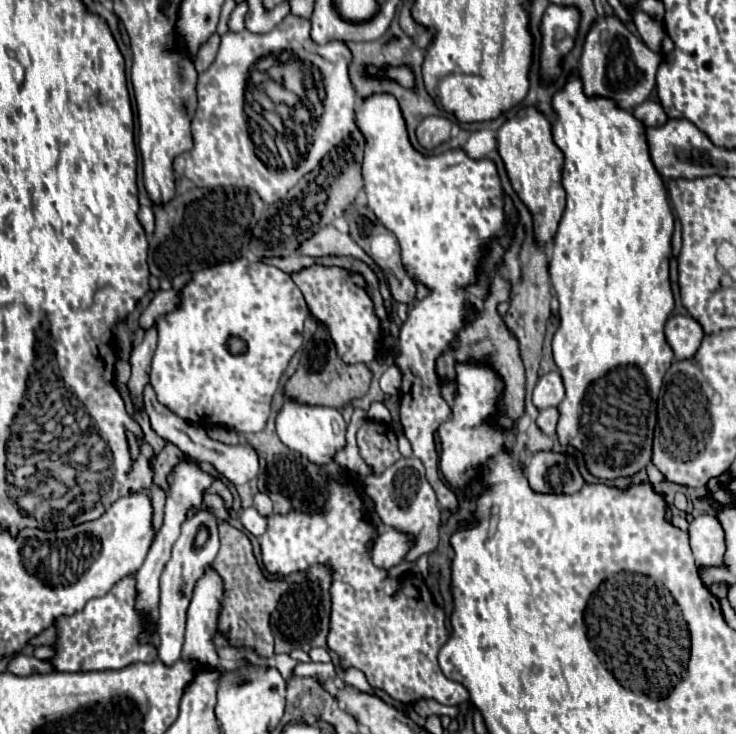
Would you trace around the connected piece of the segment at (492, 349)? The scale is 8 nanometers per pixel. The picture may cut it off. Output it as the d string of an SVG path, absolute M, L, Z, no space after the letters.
M496 276L490 284L490 290L488 290L488 296L484 298L482 306L474 306L474 304L468 304L466 306L466 322L464 322L464 328L458 332L456 336L456 346L454 348L448 348L436 362L436 372L440 376L440 380L444 382L454 382L454 364L456 362L464 362L464 360L488 360L496 372L500 372L500 376L504 378L504 398L502 398L502 408L506 412L506 416L502 418L502 424L504 426L510 426L512 422L516 422L520 416L522 416L522 410L524 410L524 366L522 366L522 360L520 360L520 354L518 354L518 342L516 338L502 326L500 322L500 314L496 312L496 306L500 302L506 302L508 300L508 282L500 276Z

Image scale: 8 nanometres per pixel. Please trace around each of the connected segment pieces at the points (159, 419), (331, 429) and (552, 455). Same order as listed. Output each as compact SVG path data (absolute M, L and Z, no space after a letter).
M150 384L144 388L144 404L146 404L146 414L150 416L150 424L156 430L156 434L162 436L164 440L176 444L184 452L186 460L190 460L190 462L210 462L216 468L216 472L234 486L244 484L244 482L252 480L258 474L258 456L256 456L252 446L248 446L248 444L244 444L244 446L240 446L240 444L238 446L226 446L218 440L212 440L204 432L204 428L200 428L196 424L190 424L190 422L178 418L174 412L166 410L166 406L162 406L156 400L156 394L154 394Z
M286 400L278 418L276 418L276 430L280 440L290 448L300 452L308 458L308 462L316 466L326 466L334 462L334 456L346 448L346 422L336 408L326 406L306 406L292 400Z
M536 452L526 462L524 472L536 492L574 494L584 486L576 458L564 452Z

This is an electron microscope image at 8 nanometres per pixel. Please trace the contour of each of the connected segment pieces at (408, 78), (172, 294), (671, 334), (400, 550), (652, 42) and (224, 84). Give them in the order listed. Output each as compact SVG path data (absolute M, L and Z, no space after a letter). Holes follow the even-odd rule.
M398 66L398 68L386 68L386 76L394 78L396 82L400 82L406 88L414 86L414 74L408 66Z
M158 290L156 296L152 298L152 302L148 304L148 308L142 312L140 316L140 328L142 330L150 330L150 326L154 326L156 318L160 318L164 312L172 312L180 302L180 296L176 290Z
M670 316L666 322L666 340L676 356L676 360L692 358L704 338L702 326L692 316Z
M394 528L380 534L372 548L372 564L380 570L390 570L400 564L404 554L410 550L410 538Z
M636 10L632 14L632 20L634 20L634 24L638 28L638 34L642 36L644 44L648 44L650 50L660 52L660 42L664 38L664 26L658 20L654 20L652 16L648 16L646 12L642 12L642 10Z
M288 14L274 30L268 34L252 34L250 30L228 32L222 36L220 50L216 60L198 76L198 108L192 120L192 136L194 148L182 152L174 160L174 172L178 176L186 176L196 186L214 188L214 186L246 186L260 194L266 204L272 204L288 194L296 182L314 170L320 160L338 144L342 138L348 138L354 130L354 106L356 106L356 90L350 82L348 68L352 62L352 54L344 42L328 42L326 46L318 46L310 42L310 20ZM290 51L305 62L320 68L325 98L322 101L324 112L314 130L312 144L304 154L302 162L294 168L268 168L254 152L254 144L248 132L248 123L243 109L245 90L250 72L259 58L271 53Z

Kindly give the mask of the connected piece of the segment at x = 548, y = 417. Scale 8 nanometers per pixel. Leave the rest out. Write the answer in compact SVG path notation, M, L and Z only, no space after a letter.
M546 408L546 410L542 410L540 416L538 416L538 426L540 426L540 430L542 430L544 434L548 434L548 436L554 436L554 434L556 434L558 418L560 418L558 408Z

